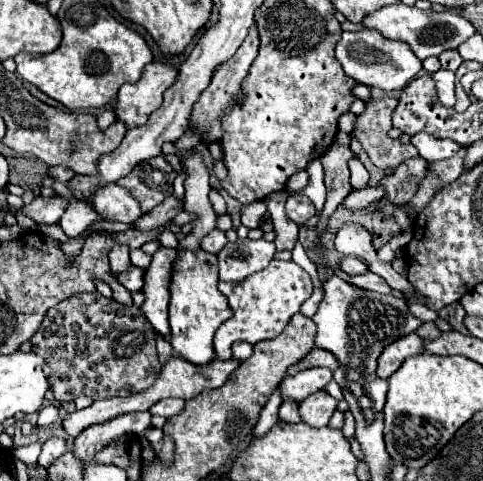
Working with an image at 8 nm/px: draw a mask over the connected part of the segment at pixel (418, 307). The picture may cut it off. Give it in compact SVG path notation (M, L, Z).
M409 304L410 312L422 322L434 322L438 319L437 311L431 310L422 304Z

